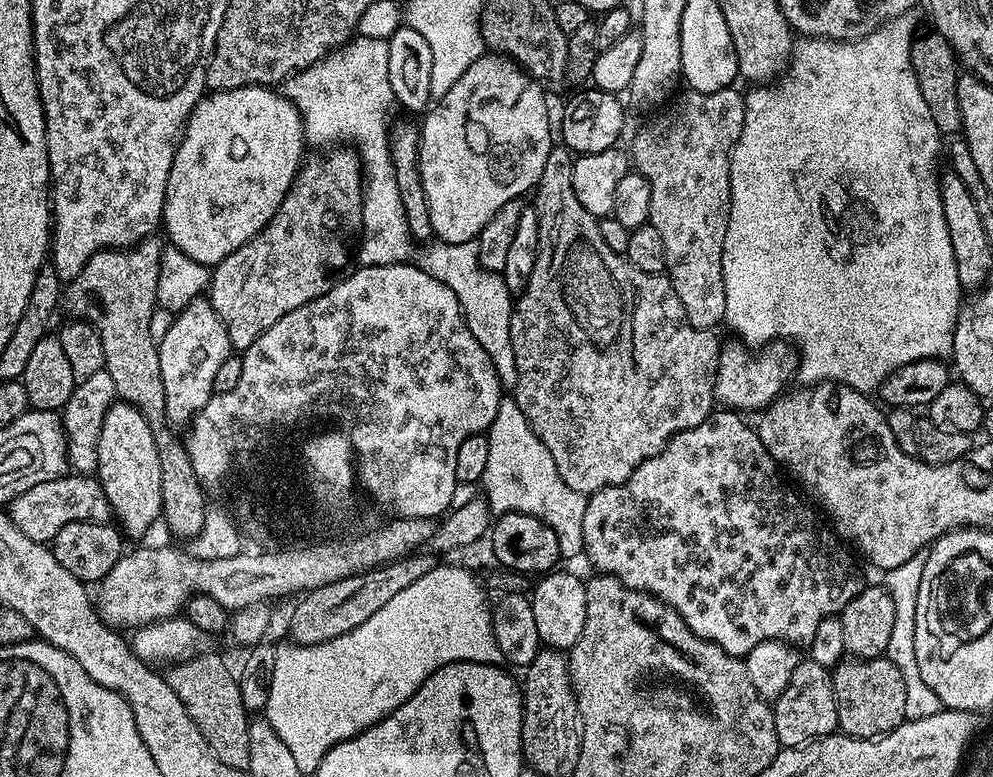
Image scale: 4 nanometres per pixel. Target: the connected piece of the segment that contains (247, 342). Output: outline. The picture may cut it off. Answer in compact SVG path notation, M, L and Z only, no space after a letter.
M336 146L325 152L328 152L325 156L309 155L307 159L303 161L300 172L294 178L294 182L290 186L286 198L282 198L282 206L278 206L274 218L270 218L268 225L254 238L250 238L250 242L238 246L238 250L234 250L234 254L222 258L222 262L211 269L210 283L206 296L207 299L212 301L218 318L222 318L222 326L226 326L233 349L243 350L250 347L266 330L270 330L270 326L274 326L274 322L278 322L278 318L286 318L286 314L290 314L290 310L298 310L298 306L306 306L306 302L310 302L314 298L318 298L322 294L329 292L336 284L341 273L345 271L344 243L346 243L351 236L353 239L361 229L362 202L364 201L364 170L360 163L360 155L356 153L355 148L351 146Z

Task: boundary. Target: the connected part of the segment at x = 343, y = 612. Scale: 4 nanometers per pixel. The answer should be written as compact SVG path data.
M420 552L395 560L391 564L383 564L378 568L371 568L368 572L361 572L330 582L321 588L315 588L305 593L297 602L296 609L292 612L292 621L288 628L292 631L291 639L298 644L321 644L330 642L366 622L370 614L378 614L394 594L406 590L418 578L430 574L430 570L438 567L438 560L435 555L428 552Z

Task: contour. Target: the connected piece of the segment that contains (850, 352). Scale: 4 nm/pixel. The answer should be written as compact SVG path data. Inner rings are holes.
M879 32L879 33L876 33L876 34L875 34L875 35L873 35L873 36L871 36L871 37L868 37L868 38L867 38L867 39L865 39L865 40L864 40L864 41L853 41L853 42L841 42L841 41L838 41L838 40L818 40L818 39L815 39L815 38L804 38L804 39L801 39L801 40L800 40L800 41L799 41L799 43L797 43L797 44L796 44L796 45L795 45L795 47L793 47L793 49L792 49L792 58L791 58L791 60L789 60L789 62L788 62L788 71L787 71L787 73L786 73L786 75L785 75L785 76L784 76L784 77L783 77L783 79L781 79L781 80L780 80L780 81L779 81L779 82L776 82L776 83L773 83L773 84L772 84L772 85L771 85L771 86L756 86L756 87L753 87L753 88L752 88L752 89L751 89L751 91L752 91L752 93L751 93L751 92L750 92L750 91L749 91L749 92L748 92L748 93L747 93L747 95L745 95L745 97L744 97L744 109L745 109L745 110L746 110L746 118L745 118L745 119L744 119L744 125L743 125L743 126L742 126L742 134L741 134L741 135L740 135L740 141L739 141L739 142L738 142L738 143L736 143L736 149L735 149L735 150L733 150L733 151L732 151L732 161L731 161L731 162L730 162L730 186L731 186L731 187L732 187L732 205L731 205L731 206L730 206L730 218L729 218L729 219L728 219L728 225L727 225L727 226L726 226L726 242L725 242L725 243L724 243L724 245L723 245L723 246L722 246L722 278L723 278L723 279L724 279L724 285L725 285L725 286L726 286L726 314L725 314L725 315L724 315L724 319L723 319L723 323L724 323L724 324L725 324L725 325L727 325L727 324L729 324L729 326L730 326L730 327L732 327L732 328L733 328L733 330L734 330L734 331L736 331L736 332L737 332L737 334L735 334L735 335L736 335L736 336L737 336L737 337L739 337L739 339L740 339L740 340L741 340L741 341L743 341L743 343L744 343L744 344L746 344L746 345L747 345L747 346L748 346L748 348L750 348L750 349L752 349L752 350L756 350L756 349L759 349L759 348L760 348L760 347L761 347L761 346L765 346L765 345L769 345L769 344L771 344L771 343L772 343L772 342L773 342L773 341L789 341L789 342L791 342L791 343L792 343L792 344L794 344L794 345L795 345L795 346L796 346L796 348L798 348L798 349L799 349L799 355L800 355L800 367L799 367L799 371L798 371L798 380L801 380L801 382L802 382L802 383L801 383L801 385L804 385L804 386L815 386L815 385L818 385L818 384L822 384L822 383L825 383L825 382L827 382L827 383L829 383L829 384L844 384L844 385L846 385L846 386L847 386L847 387L848 387L848 388L853 388L853 389L854 389L854 390L858 390L858 391L859 391L859 392L862 392L862 393L865 393L865 394L872 394L872 393L875 393L875 392L876 392L876 391L877 391L877 389L879 389L879 387L880 387L880 383L882 383L882 382L883 382L883 380L885 380L885 378L886 378L886 377L887 377L887 376L889 376L889 375L890 375L890 374L894 374L894 370L898 370L898 369L899 369L899 368L901 368L901 367L902 367L902 366L906 366L906 365L907 365L907 364L909 364L909 363L910 363L910 362L918 362L918 361L919 361L919 360L934 360L934 359L937 359L937 358L944 358L944 357L947 357L947 356L948 356L948 355L949 355L949 353L951 353L951 351L952 351L952 343L953 343L953 342L954 342L954 330L955 330L955 329L956 329L956 319L957 319L957 318L958 318L958 314L959 314L959 313L960 313L960 309L961 309L961 307L962 307L962 299L961 299L961 300L960 300L960 295L962 295L962 289L961 289L961 287L960 287L960 283L959 283L959 282L958 282L958 266L954 266L954 246L953 246L953 245L952 245L952 243L951 243L951 242L950 242L950 230L946 230L946 214L945 214L945 213L944 213L944 211L943 211L943 210L942 210L942 198L941 198L941 197L940 197L940 176L939 176L939 175L938 175L938 171L937 171L937 172L936 172L936 167L938 167L938 166L939 166L939 164L940 164L940 160L939 160L939 156L940 156L940 141L942 141L942 135L941 135L941 134L940 134L940 132L939 132L939 130L938 130L938 127L937 127L937 126L935 126L935 124L934 124L934 119L933 119L933 115L931 115L931 114L930 114L930 111L929 111L929 107L927 107L927 106L926 106L926 101L925 101L925 99L923 99L923 98L922 98L922 92L921 92L921 91L920 91L920 90L919 90L919 86L918 86L918 78L916 78L916 77L915 77L915 70L914 70L914 69L913 69L913 68L912 68L912 49L913 49L913 45L912 45L912 44L911 44L911 43L910 43L910 41L909 41L909 42L908 42L908 40L907 40L907 38L906 38L906 37L904 37L904 36L884 36L884 35L885 35L885 34L883 34L883 33L880 33L880 32Z

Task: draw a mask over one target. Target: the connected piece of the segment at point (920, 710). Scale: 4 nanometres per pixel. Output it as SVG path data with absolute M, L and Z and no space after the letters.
M927 551L914 554L902 562L902 566L894 566L883 573L883 587L887 588L890 598L894 598L894 627L891 631L890 642L886 658L898 666L902 674L902 682L906 682L906 714L905 720L926 719L930 715L938 714L942 709L938 694L926 686L921 672L918 670L918 657L914 650L914 618L918 615L918 586L922 586L922 570L926 570Z

